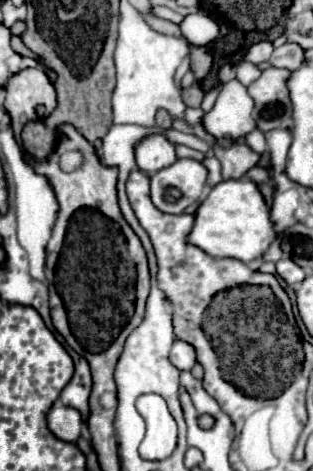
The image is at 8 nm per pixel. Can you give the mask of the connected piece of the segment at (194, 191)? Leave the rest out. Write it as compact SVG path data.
M177 160L151 176L151 200L165 214L183 214L201 198L207 168L197 160Z

